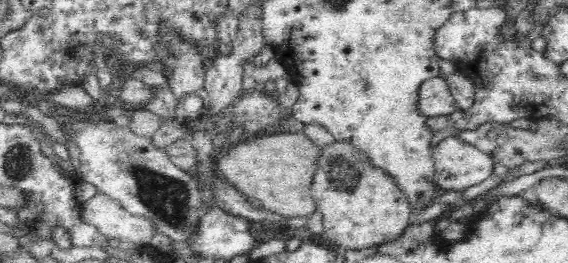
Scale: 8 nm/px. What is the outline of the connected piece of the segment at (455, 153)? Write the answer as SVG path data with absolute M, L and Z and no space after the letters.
M448 136L434 145L432 157L436 166L436 185L441 191L461 191L482 183L495 167L492 155L458 137Z

